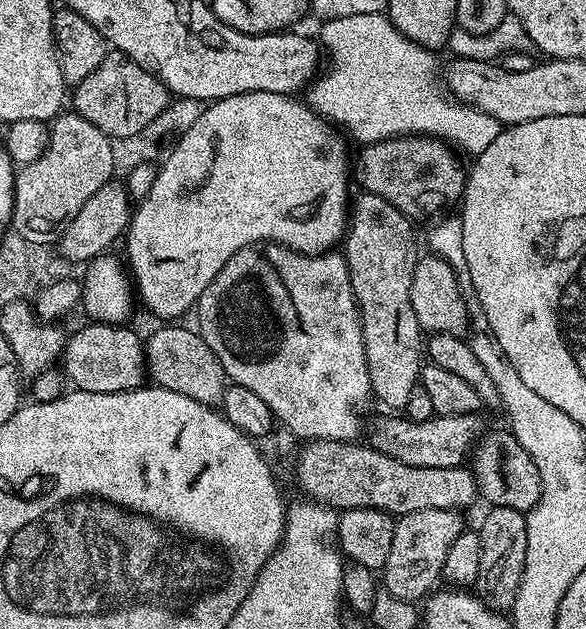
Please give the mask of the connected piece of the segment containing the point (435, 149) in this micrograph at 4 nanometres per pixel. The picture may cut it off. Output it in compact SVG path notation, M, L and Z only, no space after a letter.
M407 134L385 138L382 142L367 142L359 150L362 151L358 158L356 154L357 185L359 182L365 193L384 196L388 204L396 204L396 208L400 208L400 212L404 212L404 216L411 220L437 219L462 197L466 187L467 167L462 167L463 159L439 138Z

